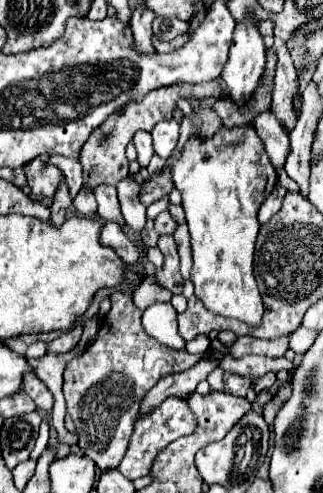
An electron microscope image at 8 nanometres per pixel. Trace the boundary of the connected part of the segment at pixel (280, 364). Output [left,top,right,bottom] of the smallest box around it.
[220,356,292,402]

